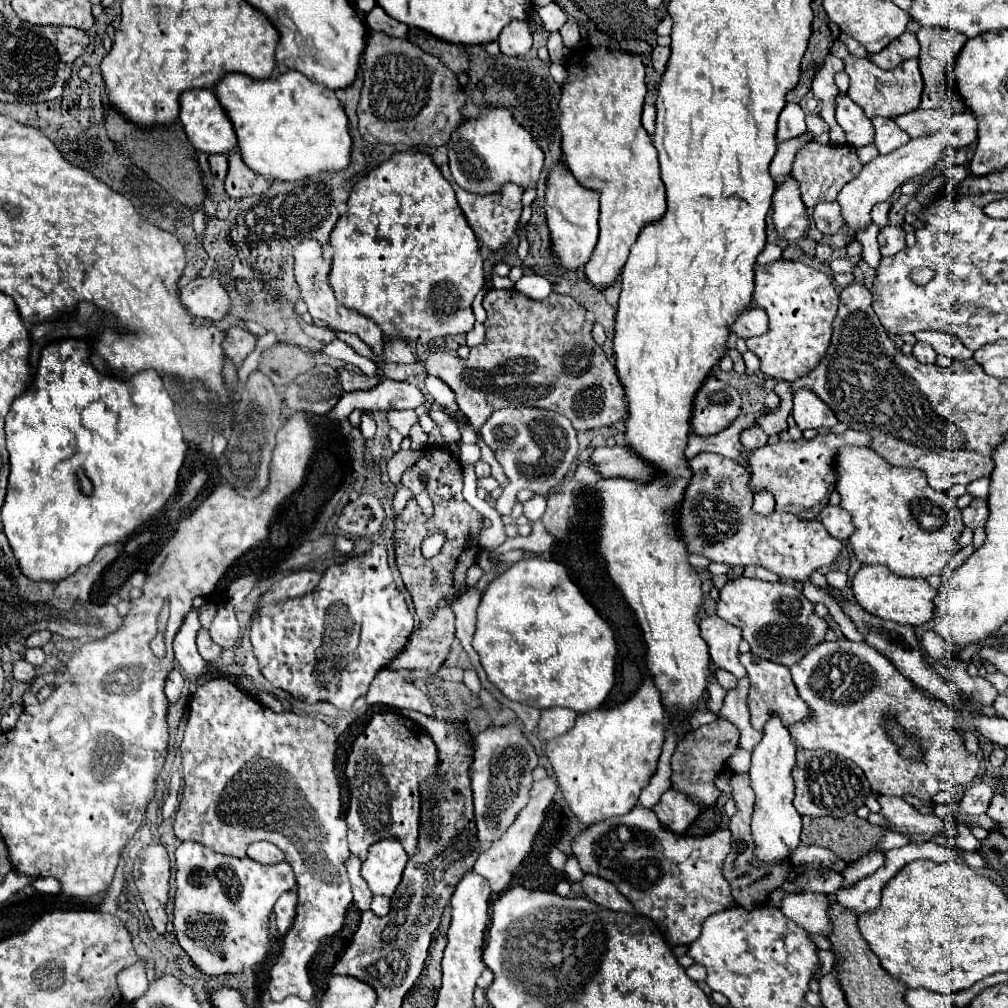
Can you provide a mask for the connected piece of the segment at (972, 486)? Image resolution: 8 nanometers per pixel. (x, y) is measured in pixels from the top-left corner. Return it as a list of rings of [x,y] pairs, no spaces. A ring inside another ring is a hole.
[[[981,477],[981,479],[975,479],[967,485],[967,491],[973,495],[973,497],[985,497],[989,493],[989,485],[991,485],[991,477]]]

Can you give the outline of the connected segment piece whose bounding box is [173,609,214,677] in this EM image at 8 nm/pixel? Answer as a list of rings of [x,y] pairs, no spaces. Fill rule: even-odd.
[[[191,609],[191,613],[183,621],[183,627],[179,629],[179,633],[173,639],[173,651],[175,651],[175,659],[177,659],[179,667],[183,669],[185,675],[193,675],[193,677],[214,672],[209,669],[209,663],[205,659],[201,659],[201,655],[197,651],[196,636],[199,631],[199,621],[195,621],[197,613],[199,613],[199,609]]]

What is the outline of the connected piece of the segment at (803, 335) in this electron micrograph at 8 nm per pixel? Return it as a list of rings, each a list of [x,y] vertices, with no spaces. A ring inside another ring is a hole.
[[[779,259],[773,265],[767,265],[767,269],[755,265],[755,293],[751,307],[757,305],[769,315],[769,331],[761,337],[747,339],[747,347],[761,359],[761,371],[789,383],[811,373],[825,357],[831,343],[831,323],[839,307],[839,295],[833,281],[803,261]]]

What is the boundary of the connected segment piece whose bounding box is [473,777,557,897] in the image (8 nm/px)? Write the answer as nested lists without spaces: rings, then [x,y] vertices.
[[[545,777],[545,779],[537,781],[537,783],[533,783],[533,787],[531,787],[531,801],[529,801],[527,809],[519,813],[517,821],[507,829],[507,833],[501,837],[501,841],[493,843],[487,851],[483,851],[483,853],[477,857],[477,861],[475,861],[475,865],[473,865],[473,871],[475,871],[477,875],[481,875],[483,879],[489,881],[489,885],[491,885],[491,895],[493,895],[493,897],[497,897],[499,893],[503,893],[503,891],[509,887],[509,883],[511,883],[511,879],[513,879],[513,873],[517,871],[517,867],[521,865],[521,861],[523,861],[525,855],[529,853],[531,843],[533,843],[533,837],[535,837],[539,825],[543,823],[543,811],[545,811],[547,805],[551,803],[551,799],[553,799],[553,795],[555,795],[555,789],[557,789],[557,783],[555,783],[553,777]]]

